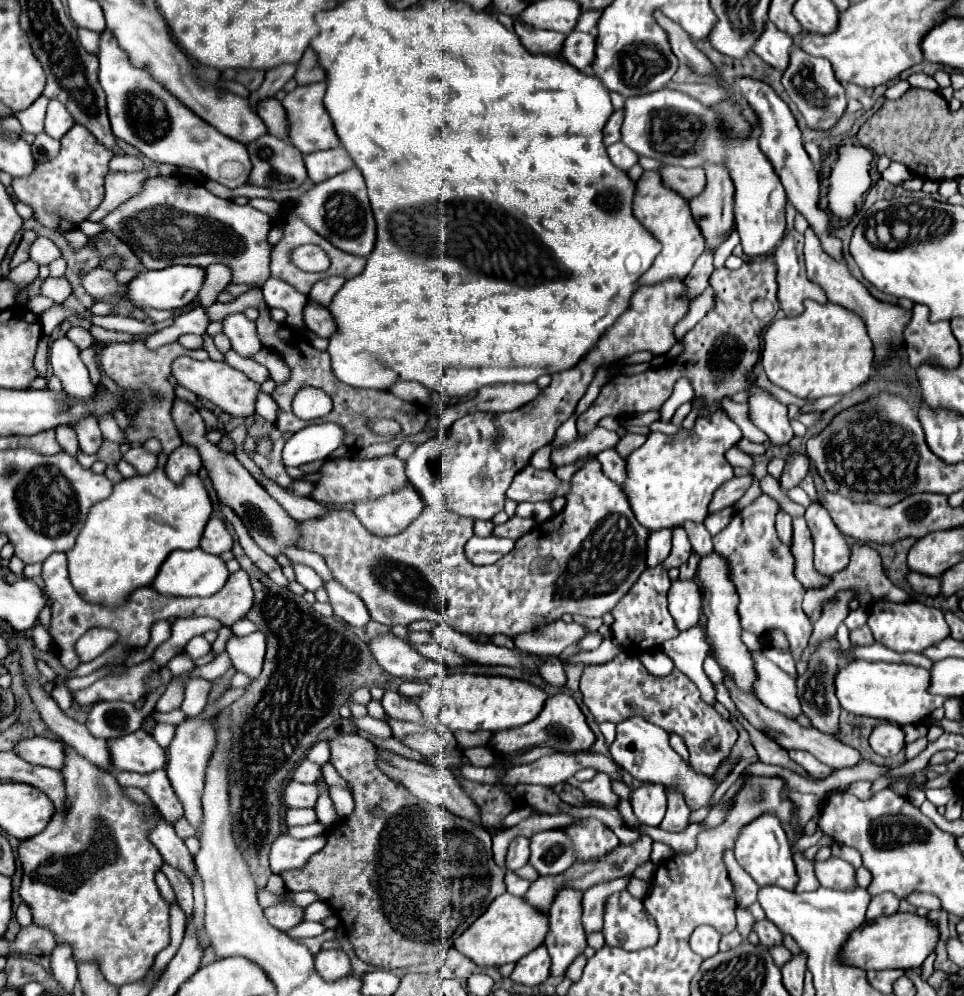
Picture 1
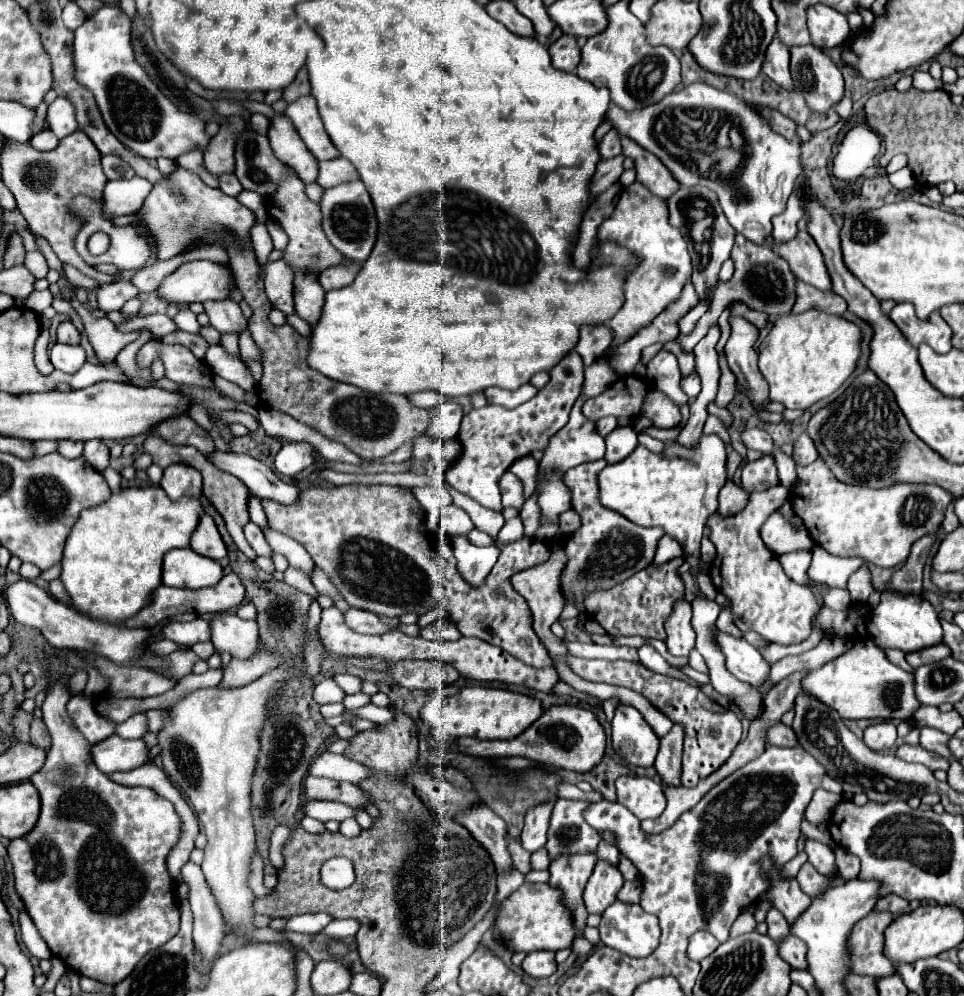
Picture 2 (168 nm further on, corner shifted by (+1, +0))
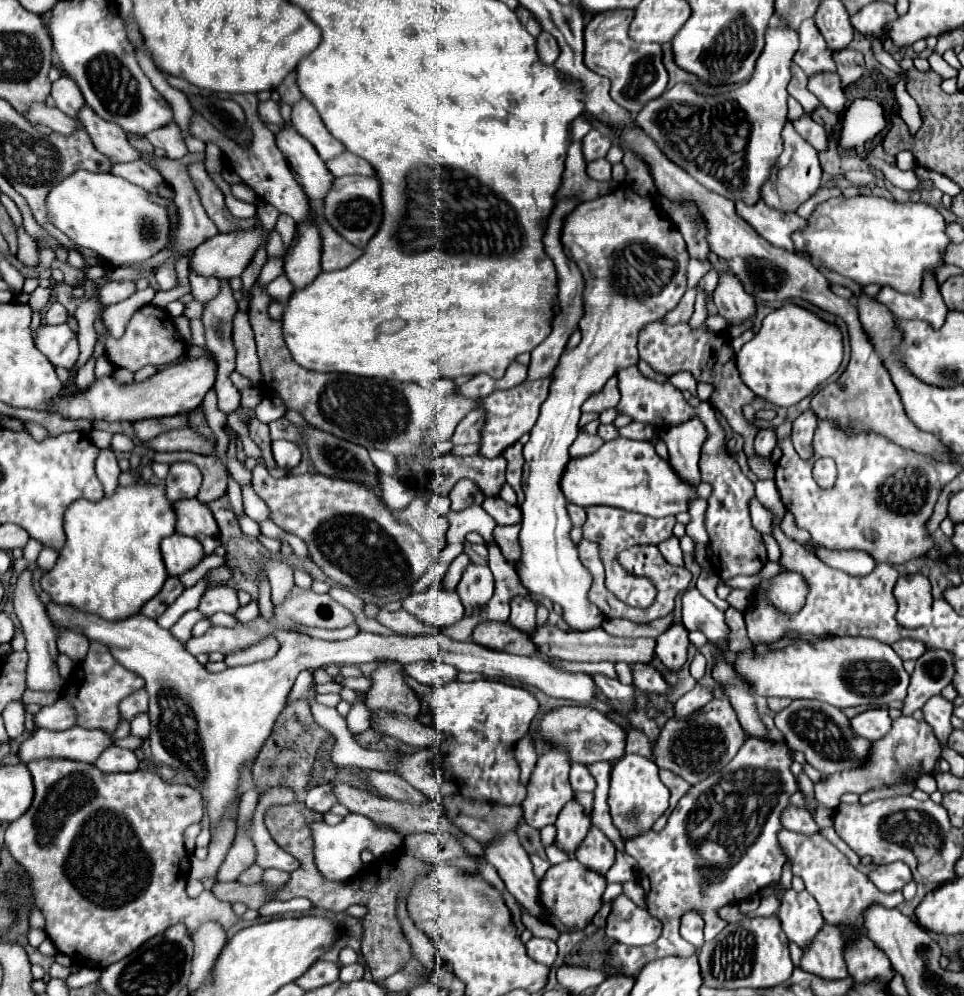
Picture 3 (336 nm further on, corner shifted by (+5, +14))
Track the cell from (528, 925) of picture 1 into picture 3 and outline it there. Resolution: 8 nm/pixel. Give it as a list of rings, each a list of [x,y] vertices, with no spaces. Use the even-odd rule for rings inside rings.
[[[567,860],[547,870],[545,878],[541,880],[541,886],[543,886],[543,906],[547,906],[547,910],[551,910],[551,918],[559,922],[559,932],[575,932],[591,924],[593,916],[599,912],[607,880],[603,874],[585,868],[581,862]]]

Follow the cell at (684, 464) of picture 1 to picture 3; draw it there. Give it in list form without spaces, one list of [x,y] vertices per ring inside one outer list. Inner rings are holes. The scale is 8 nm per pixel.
[[[615,438],[589,456],[571,458],[559,486],[565,500],[581,508],[615,506],[653,518],[687,512],[687,498],[691,498],[691,488],[679,482],[669,462],[659,458],[649,442],[631,438]]]

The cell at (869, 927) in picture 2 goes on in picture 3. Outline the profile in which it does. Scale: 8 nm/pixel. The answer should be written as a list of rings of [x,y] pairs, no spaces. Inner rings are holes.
[[[827,924],[823,928],[823,934],[815,938],[815,946],[811,946],[807,954],[803,954],[801,968],[823,980],[847,978],[849,974],[843,962],[843,950],[845,950],[845,932],[839,926]]]

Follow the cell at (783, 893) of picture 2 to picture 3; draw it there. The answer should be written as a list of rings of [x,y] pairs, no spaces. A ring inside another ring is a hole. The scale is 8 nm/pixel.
[[[785,892],[785,906],[779,908],[783,930],[791,942],[805,950],[817,932],[825,926],[821,910],[807,892]]]

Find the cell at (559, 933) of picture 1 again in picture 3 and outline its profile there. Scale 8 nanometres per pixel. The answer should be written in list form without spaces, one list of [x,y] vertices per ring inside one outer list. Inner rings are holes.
[[[573,798],[559,812],[559,818],[557,818],[555,826],[557,826],[555,842],[563,850],[567,850],[571,858],[575,858],[575,846],[579,846],[579,842],[585,838],[587,830],[591,828],[591,818],[587,816],[585,808]]]

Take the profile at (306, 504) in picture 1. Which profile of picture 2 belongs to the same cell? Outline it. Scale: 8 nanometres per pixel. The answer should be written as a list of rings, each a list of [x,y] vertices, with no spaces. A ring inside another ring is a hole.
[[[213,452],[209,460],[219,470],[239,478],[251,490],[251,494],[259,496],[261,500],[273,500],[283,506],[293,506],[301,498],[301,492],[295,484],[283,482],[273,470],[269,470],[261,460],[253,456],[235,452]]]

